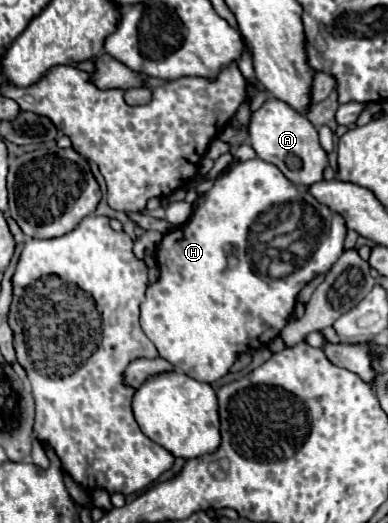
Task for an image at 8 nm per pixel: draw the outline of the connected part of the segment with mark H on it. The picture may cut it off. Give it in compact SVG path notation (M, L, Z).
M258 157L250 159L250 161L236 161L236 163L232 163L232 167L224 175L220 175L214 181L212 189L204 195L204 199L200 201L198 209L192 213L190 221L182 229L170 231L170 233L166 233L162 237L162 241L158 245L160 277L158 277L158 281L154 285L148 287L146 299L140 305L140 325L142 325L142 331L156 345L160 357L166 359L174 369L184 371L188 377L192 377L196 381L214 383L214 381L218 381L220 377L224 377L228 373L228 369L232 367L232 363L236 361L236 357L240 353L248 351L252 345L266 345L274 337L280 335L280 331L290 321L290 313L294 311L294 303L296 303L298 291L312 277L316 277L320 273L326 273L336 263L338 255L342 255L342 251L344 251L344 237L346 237L344 219L338 213L332 213L326 205L318 203L310 193L306 193L304 189L300 189L294 183L290 183L276 165L266 163L266 161L262 161Z

